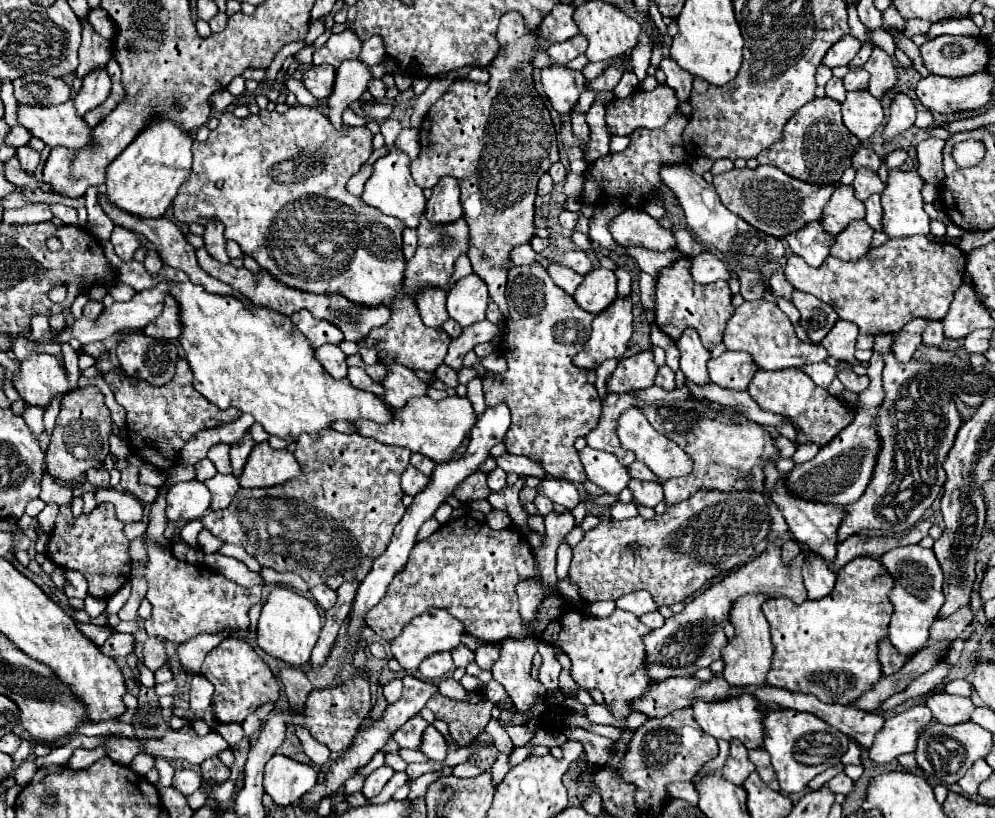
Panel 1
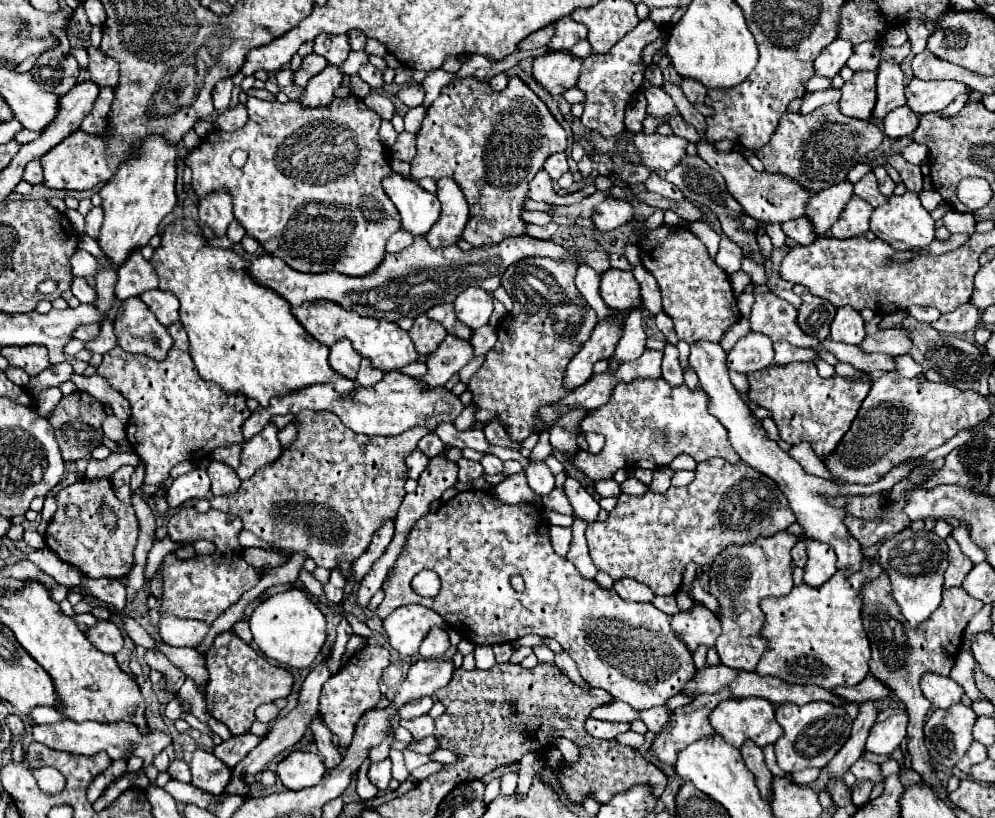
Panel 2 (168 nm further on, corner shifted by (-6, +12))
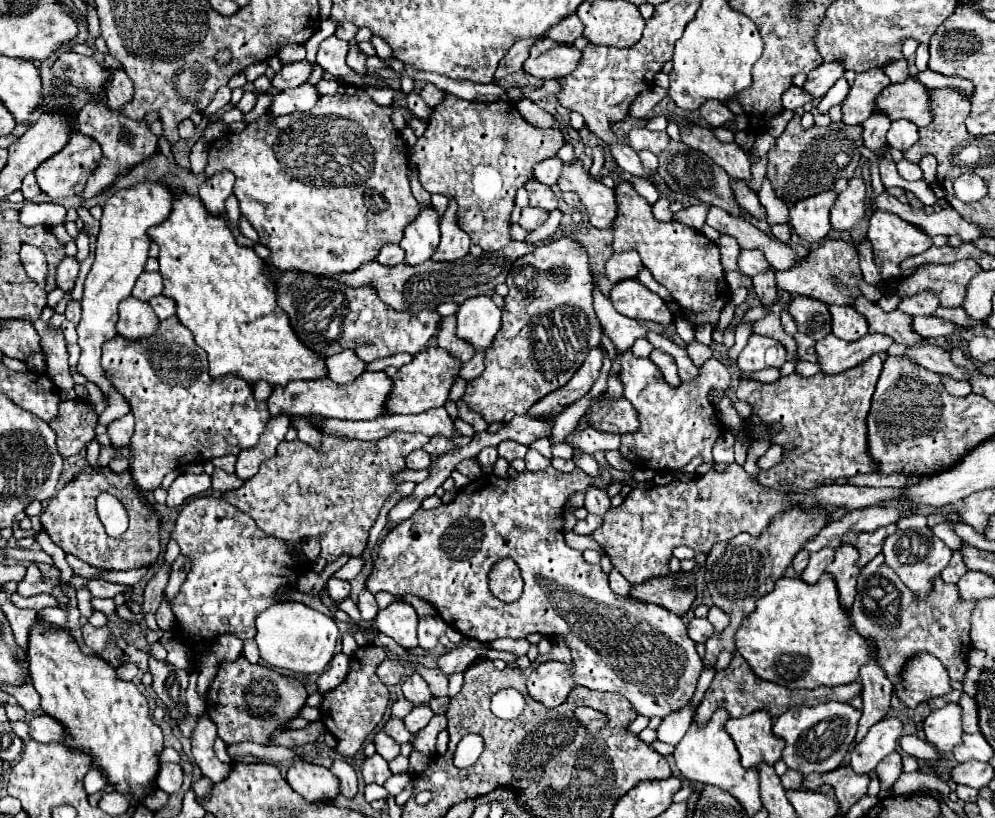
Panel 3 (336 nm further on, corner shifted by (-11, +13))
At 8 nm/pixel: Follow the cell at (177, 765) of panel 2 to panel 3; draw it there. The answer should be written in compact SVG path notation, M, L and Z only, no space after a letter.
M163 762L161 768L159 768L159 774L157 774L157 786L167 792L167 794L173 794L181 788L181 782L183 782L183 770L179 764L169 764L169 762Z

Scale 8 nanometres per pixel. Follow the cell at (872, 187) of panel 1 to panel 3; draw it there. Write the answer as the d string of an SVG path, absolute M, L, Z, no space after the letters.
M881 194L877 196L877 208L885 210L885 212L893 212L899 218L911 222L913 226L917 226L927 236L951 236L957 234L961 237L963 242L973 242L977 239L977 226L967 222L964 218L959 216L951 206L943 208L941 212L933 212L927 214L923 210L915 210L909 204L901 204L897 198L889 196L889 194Z

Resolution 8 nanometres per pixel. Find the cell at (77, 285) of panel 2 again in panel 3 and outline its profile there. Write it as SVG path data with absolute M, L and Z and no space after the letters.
M65 256L63 262L57 266L57 286L61 290L65 290L65 292L73 290L77 272L79 272L79 262L75 258L71 258L71 256Z

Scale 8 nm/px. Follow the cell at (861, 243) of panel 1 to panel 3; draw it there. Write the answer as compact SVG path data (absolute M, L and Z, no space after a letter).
M853 176L849 180L849 186L835 198L831 206L831 228L849 230L861 218L865 218L865 212L867 212L865 198L867 198L867 192L865 192L863 180L859 176Z

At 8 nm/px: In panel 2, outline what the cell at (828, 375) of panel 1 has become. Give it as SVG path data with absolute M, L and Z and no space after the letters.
M774 343L774 363L776 365L786 365L786 363L794 363L794 361L818 361L820 355L814 349L802 349L802 347L794 347L790 343Z

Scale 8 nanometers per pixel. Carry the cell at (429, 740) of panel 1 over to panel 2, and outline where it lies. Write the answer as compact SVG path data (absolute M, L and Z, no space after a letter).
M422 715L422 717L410 719L410 721L400 719L400 725L406 727L416 741L422 741L422 739L426 739L428 735L434 733L434 719L432 719L430 715Z

